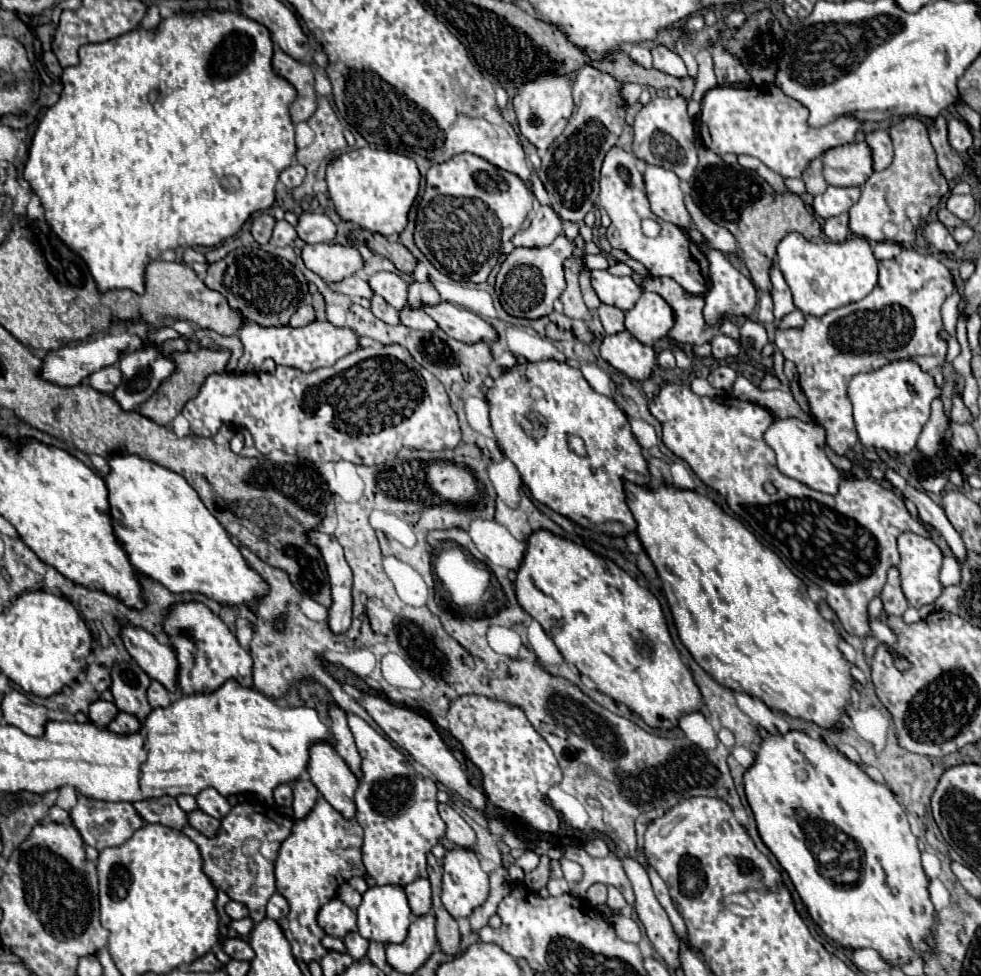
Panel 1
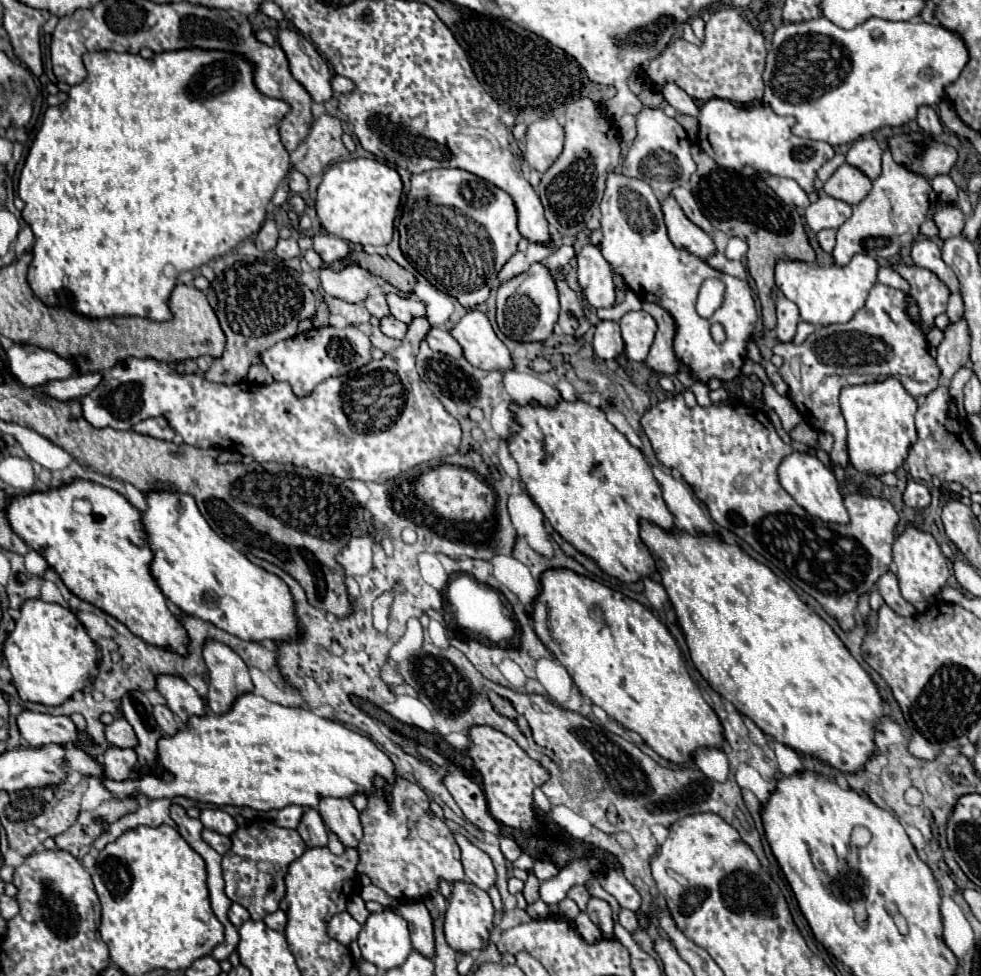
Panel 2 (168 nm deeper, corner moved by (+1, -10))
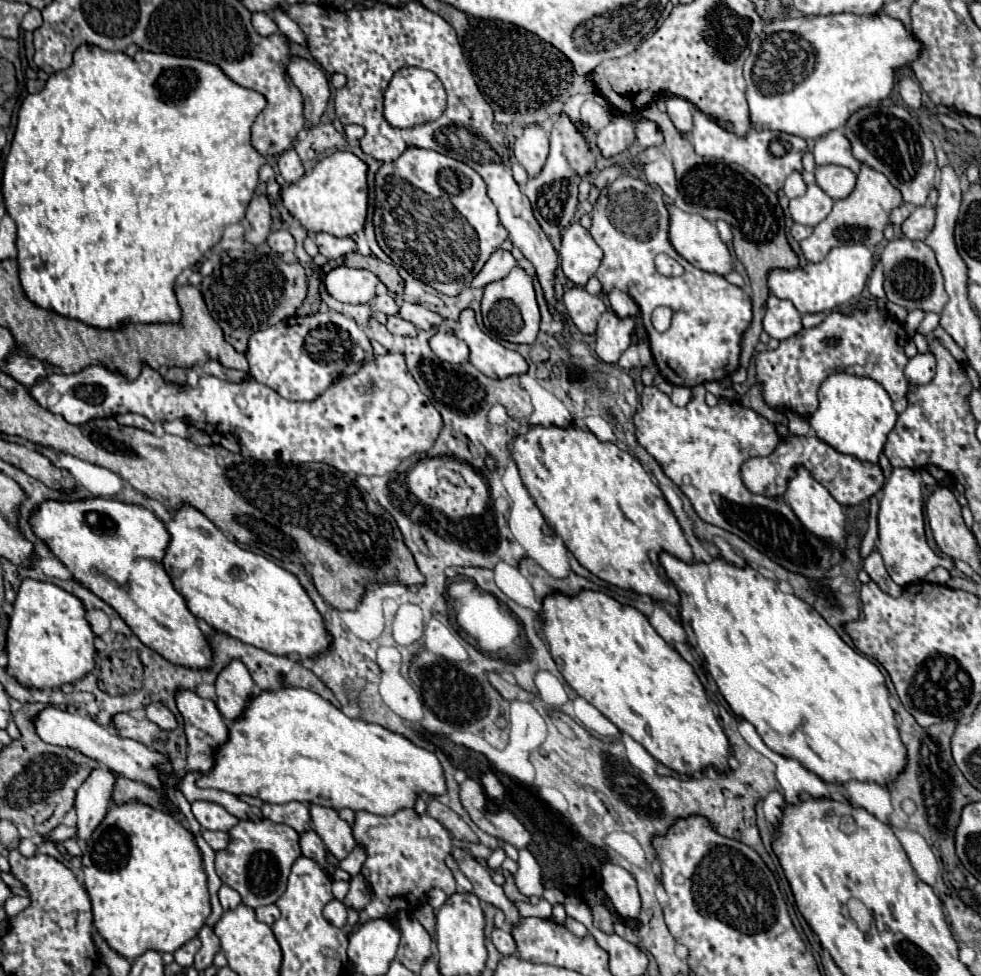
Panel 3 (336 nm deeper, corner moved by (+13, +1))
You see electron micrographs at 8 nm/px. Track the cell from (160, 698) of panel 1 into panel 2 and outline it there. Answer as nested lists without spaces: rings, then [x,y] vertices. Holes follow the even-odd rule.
[[[161,704],[155,706],[155,708],[153,708],[153,714],[155,714],[155,720],[157,720],[157,724],[161,726],[161,730],[163,730],[165,736],[177,734],[177,720],[175,720],[173,712],[171,712],[167,706],[161,706]]]

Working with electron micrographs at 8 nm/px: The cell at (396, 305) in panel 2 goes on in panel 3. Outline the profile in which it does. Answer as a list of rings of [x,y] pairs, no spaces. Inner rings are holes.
[[[399,301],[399,315],[403,319],[411,321],[417,329],[429,329],[431,325],[439,325],[441,323],[441,317],[435,311],[429,311],[423,305],[407,303],[407,301]]]

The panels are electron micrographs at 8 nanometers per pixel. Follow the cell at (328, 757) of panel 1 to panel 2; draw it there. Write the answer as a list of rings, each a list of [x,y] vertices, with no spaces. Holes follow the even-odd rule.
[[[323,798],[317,806],[325,826],[333,832],[345,848],[355,848],[363,836],[359,824],[359,812],[353,808],[351,800],[345,798]]]

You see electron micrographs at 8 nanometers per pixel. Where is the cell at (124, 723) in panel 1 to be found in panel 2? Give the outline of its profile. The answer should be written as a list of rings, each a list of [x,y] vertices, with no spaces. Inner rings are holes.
[[[107,748],[105,752],[105,768],[103,768],[103,778],[105,780],[127,780],[133,778],[133,772],[137,770],[137,754],[135,750],[127,748]]]

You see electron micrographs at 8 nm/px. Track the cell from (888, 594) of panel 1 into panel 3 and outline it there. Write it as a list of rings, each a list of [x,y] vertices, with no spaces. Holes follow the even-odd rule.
[[[873,551],[865,561],[863,561],[863,569],[869,573],[869,577],[881,587],[881,591],[885,591],[887,595],[891,595],[891,597],[901,597],[901,587],[897,585],[897,583],[893,583],[891,581],[891,577],[887,575],[887,571],[885,571],[885,565],[883,565],[883,557],[877,553],[877,551]]]

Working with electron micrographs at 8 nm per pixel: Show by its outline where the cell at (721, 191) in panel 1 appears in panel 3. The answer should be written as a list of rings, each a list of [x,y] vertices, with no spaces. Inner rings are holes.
[[[655,103],[641,109],[641,115],[647,119],[653,119],[665,135],[665,149],[669,151],[669,157],[673,161],[673,167],[677,173],[677,183],[679,183],[679,193],[687,203],[687,211],[703,215],[709,221],[723,219],[733,227],[733,249],[735,249],[737,259],[745,265],[745,271],[747,271],[747,275],[751,279],[751,287],[753,287],[753,321],[741,341],[741,367],[747,369],[749,359],[751,359],[755,345],[759,341],[759,333],[763,329],[761,321],[765,315],[765,301],[769,297],[767,273],[775,267],[793,269],[799,265],[797,253],[787,243],[785,215],[779,205],[777,193],[769,191],[769,187],[765,187],[755,175],[745,171],[741,165],[717,163],[717,161],[709,161],[709,159],[697,155],[693,151],[693,145],[687,139],[687,135],[681,133],[673,125],[669,115],[659,111]]]

